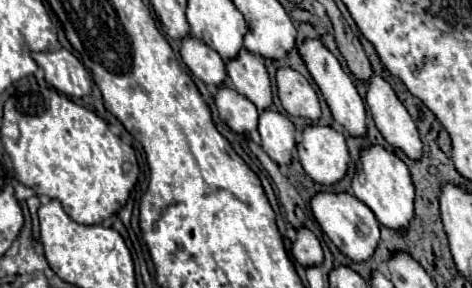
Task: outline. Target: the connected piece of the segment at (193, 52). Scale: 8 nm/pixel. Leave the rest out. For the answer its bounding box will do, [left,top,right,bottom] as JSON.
[181,33,227,85]

